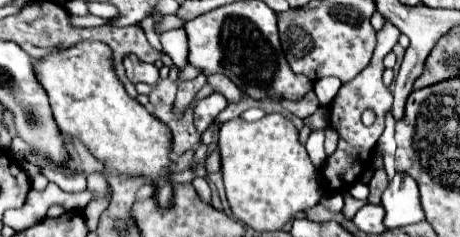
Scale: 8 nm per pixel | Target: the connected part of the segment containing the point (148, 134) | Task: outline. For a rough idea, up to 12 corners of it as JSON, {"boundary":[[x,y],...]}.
{"boundary":[[111,48],[33,70],[59,130],[171,202],[171,132],[125,92]]}

